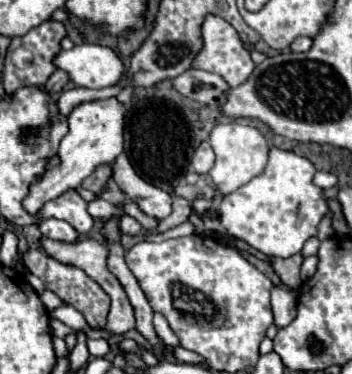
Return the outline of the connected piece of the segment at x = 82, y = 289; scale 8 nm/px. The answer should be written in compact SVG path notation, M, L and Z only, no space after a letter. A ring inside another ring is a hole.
M30 248L30 250L26 250L26 252L22 254L22 264L28 268L28 272L32 272L34 276L38 276L38 278L44 282L46 290L58 294L64 304L74 306L74 308L86 318L86 322L88 322L92 328L104 328L104 326L106 326L106 318L108 318L108 312L110 312L110 298L108 298L108 294L106 294L94 280L90 280L80 268L64 266L64 264L56 262L54 258L46 256L44 252L34 250L34 248Z

